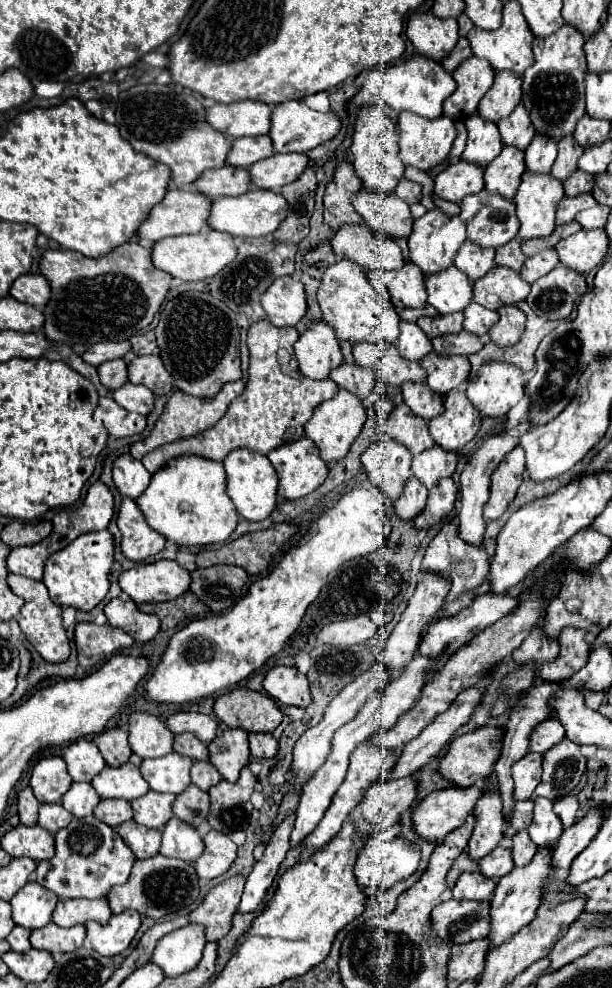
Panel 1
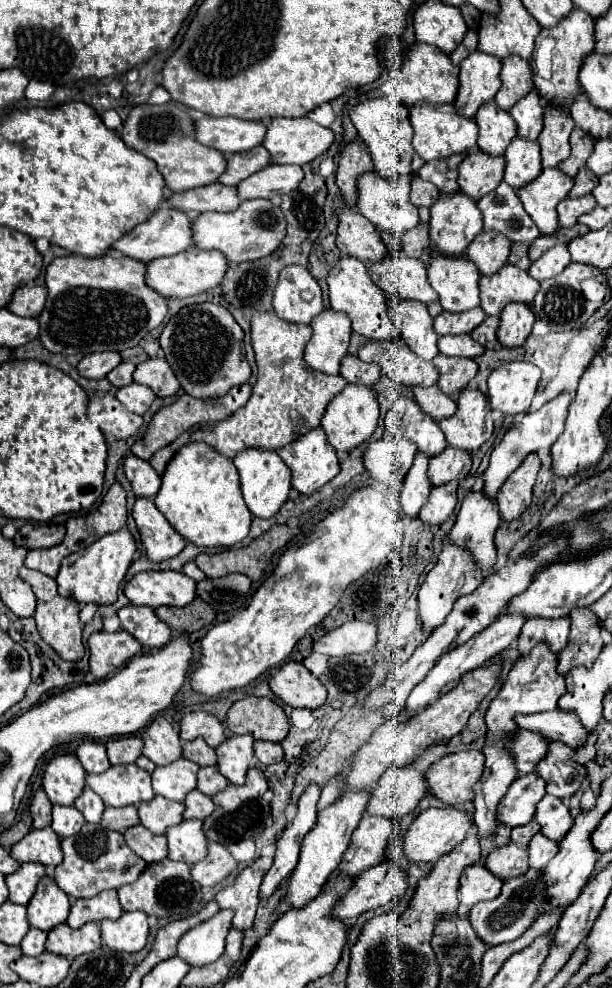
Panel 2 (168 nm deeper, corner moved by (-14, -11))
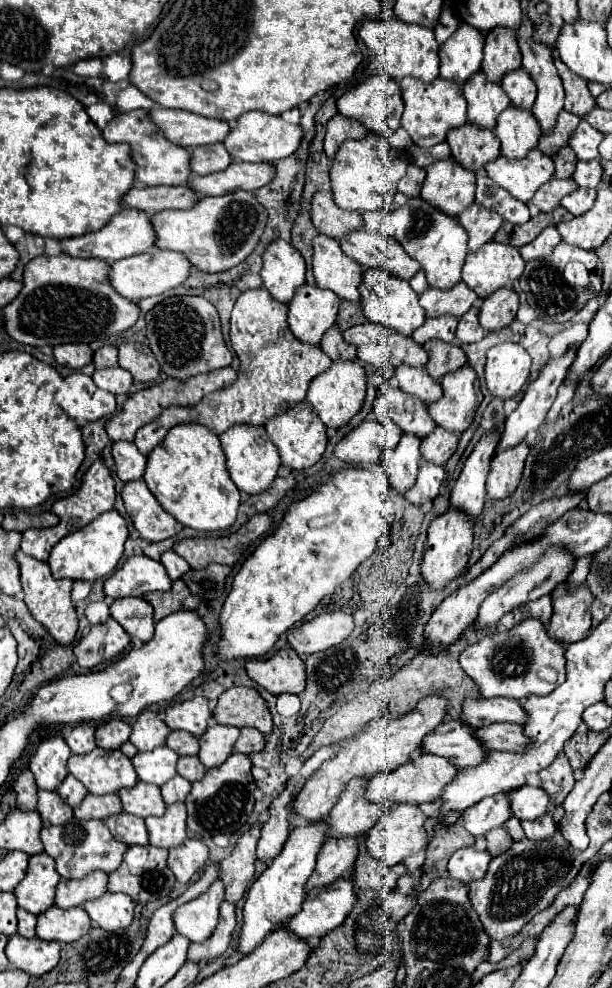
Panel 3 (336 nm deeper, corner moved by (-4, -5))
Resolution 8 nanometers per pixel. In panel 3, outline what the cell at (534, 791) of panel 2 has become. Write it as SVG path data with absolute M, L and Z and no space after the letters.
M495 794L493 798L485 798L477 802L473 810L465 812L463 828L471 836L483 836L493 828L503 826L509 816L509 802L505 802L505 794Z

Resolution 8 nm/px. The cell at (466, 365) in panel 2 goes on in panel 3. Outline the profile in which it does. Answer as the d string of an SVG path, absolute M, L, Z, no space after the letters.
M429 340L423 344L425 352L429 354L429 362L427 362L427 372L431 374L431 378L441 380L447 372L453 372L461 366L465 366L467 358L465 352L461 350L459 344L451 344L451 342L441 342L441 340Z

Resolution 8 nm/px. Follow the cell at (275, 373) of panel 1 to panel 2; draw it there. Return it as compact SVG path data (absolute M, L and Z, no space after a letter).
M255 312L251 320L251 342L255 350L259 376L249 402L229 420L223 420L219 424L207 424L195 428L193 432L185 432L179 440L175 440L175 444L169 444L167 448L159 450L149 460L157 474L161 476L167 468L167 462L175 456L175 452L189 442L205 442L221 456L233 460L239 452L249 448L277 452L287 444L299 440L299 436L305 436L307 432L319 428L327 404L339 392L343 392L347 382L343 380L343 376L323 376L321 372L315 372L313 368L305 366L303 350L309 340L309 326L287 324L279 320L275 312Z

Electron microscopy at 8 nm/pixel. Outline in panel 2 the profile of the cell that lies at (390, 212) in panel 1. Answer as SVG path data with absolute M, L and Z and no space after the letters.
M369 172L359 178L357 190L359 190L359 200L357 200L359 214L363 214L377 230L381 232L387 230L393 236L401 236L407 230L417 228L419 214L417 214L417 208L409 200L409 180L389 182L389 180L383 180L379 174Z

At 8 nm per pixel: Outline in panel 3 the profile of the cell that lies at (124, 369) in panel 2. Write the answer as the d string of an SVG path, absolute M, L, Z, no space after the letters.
M105 344L93 354L93 364L95 368L111 368L117 366L117 346Z

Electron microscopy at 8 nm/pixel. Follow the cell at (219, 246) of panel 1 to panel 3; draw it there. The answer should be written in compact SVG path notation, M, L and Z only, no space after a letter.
M157 250L157 252L143 252L137 256L129 256L125 260L117 260L109 266L109 284L117 294L131 302L139 302L149 296L157 296L165 290L171 290L185 282L185 276L189 276L191 266L189 260L183 254L171 252L171 250Z

